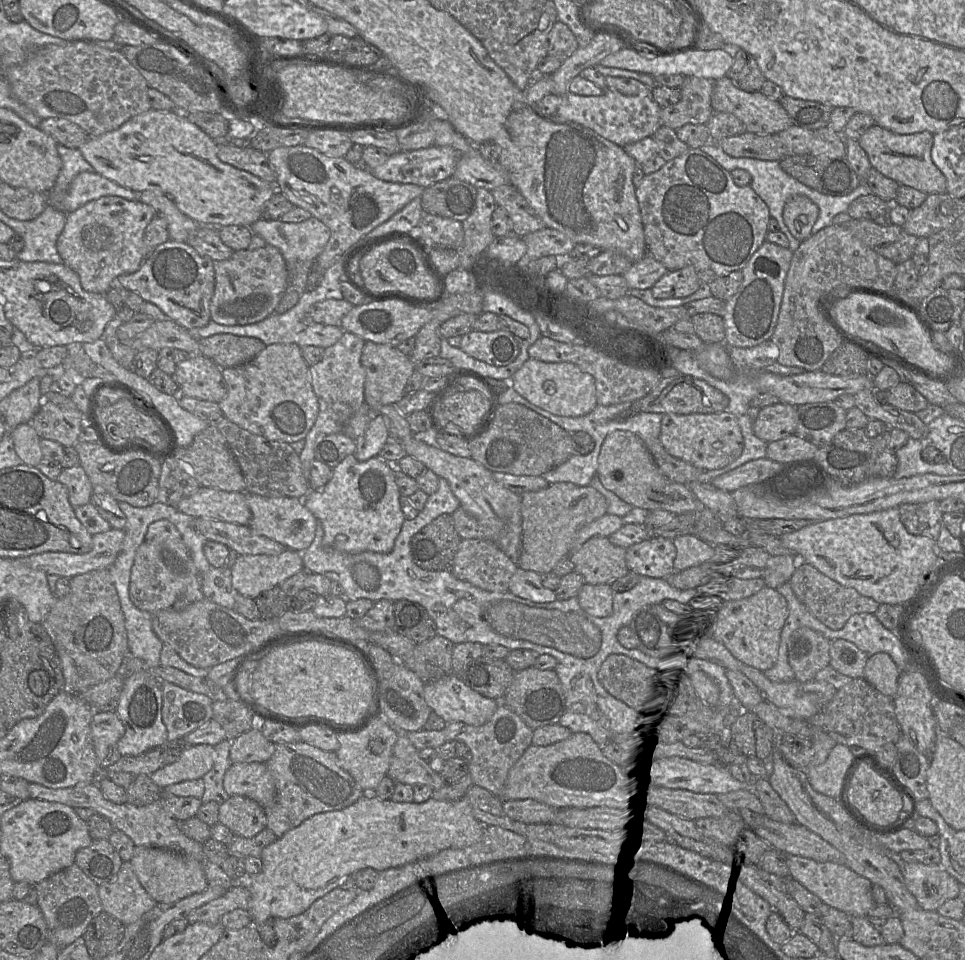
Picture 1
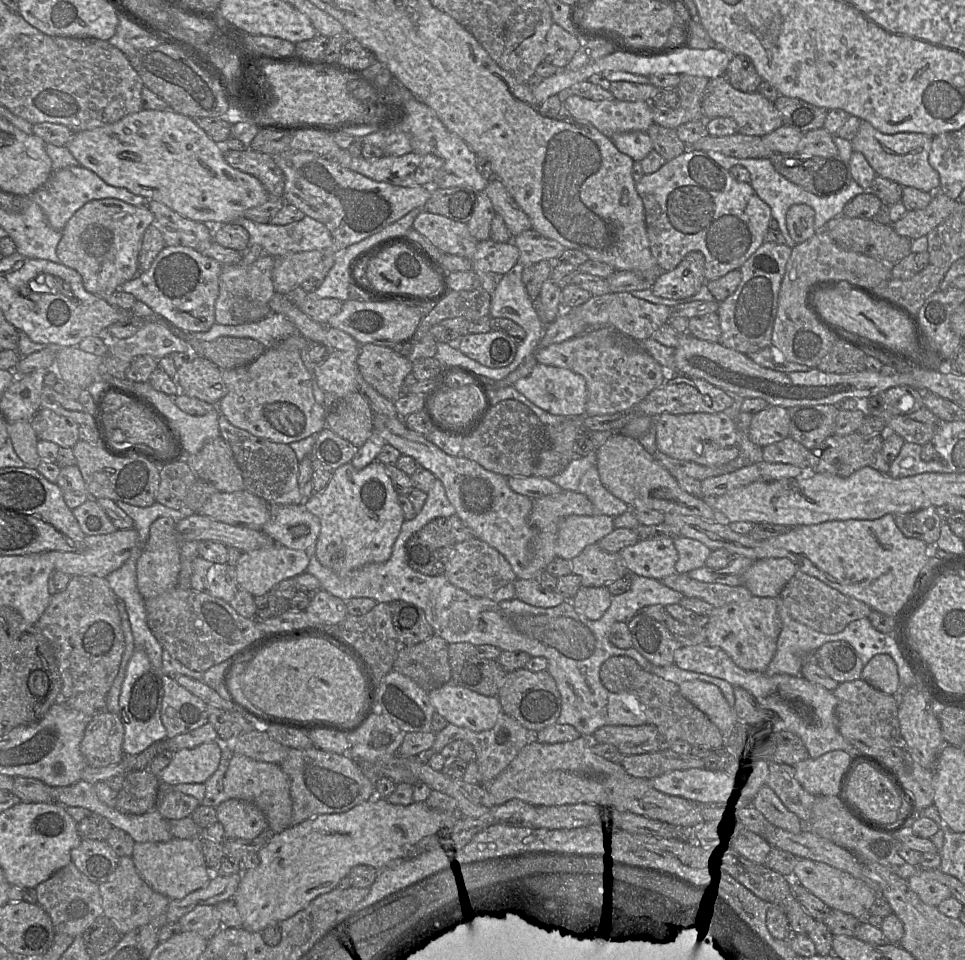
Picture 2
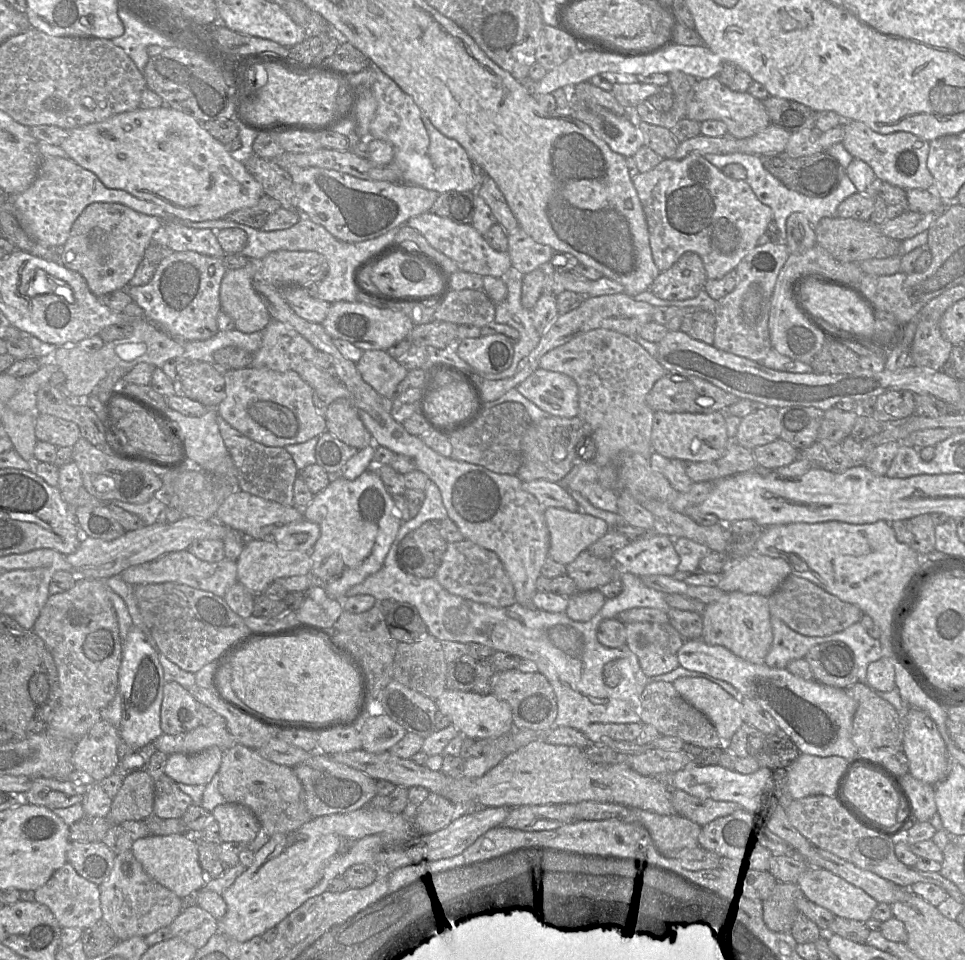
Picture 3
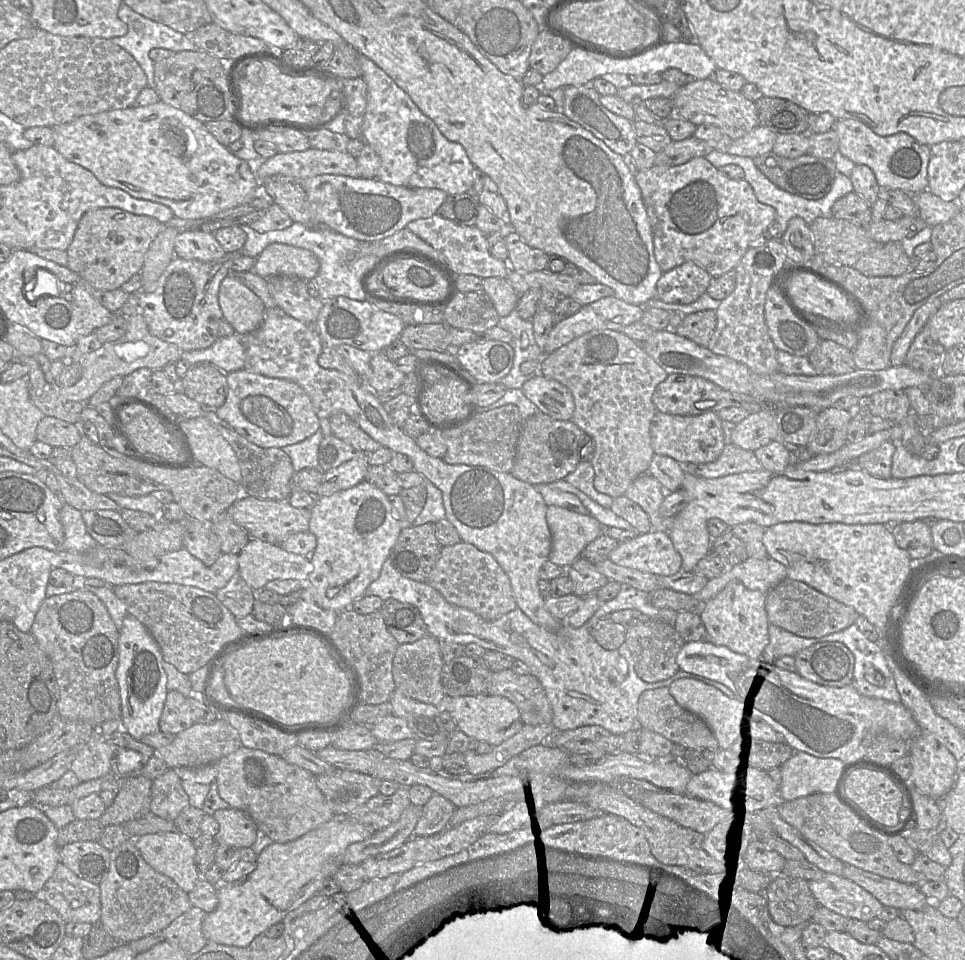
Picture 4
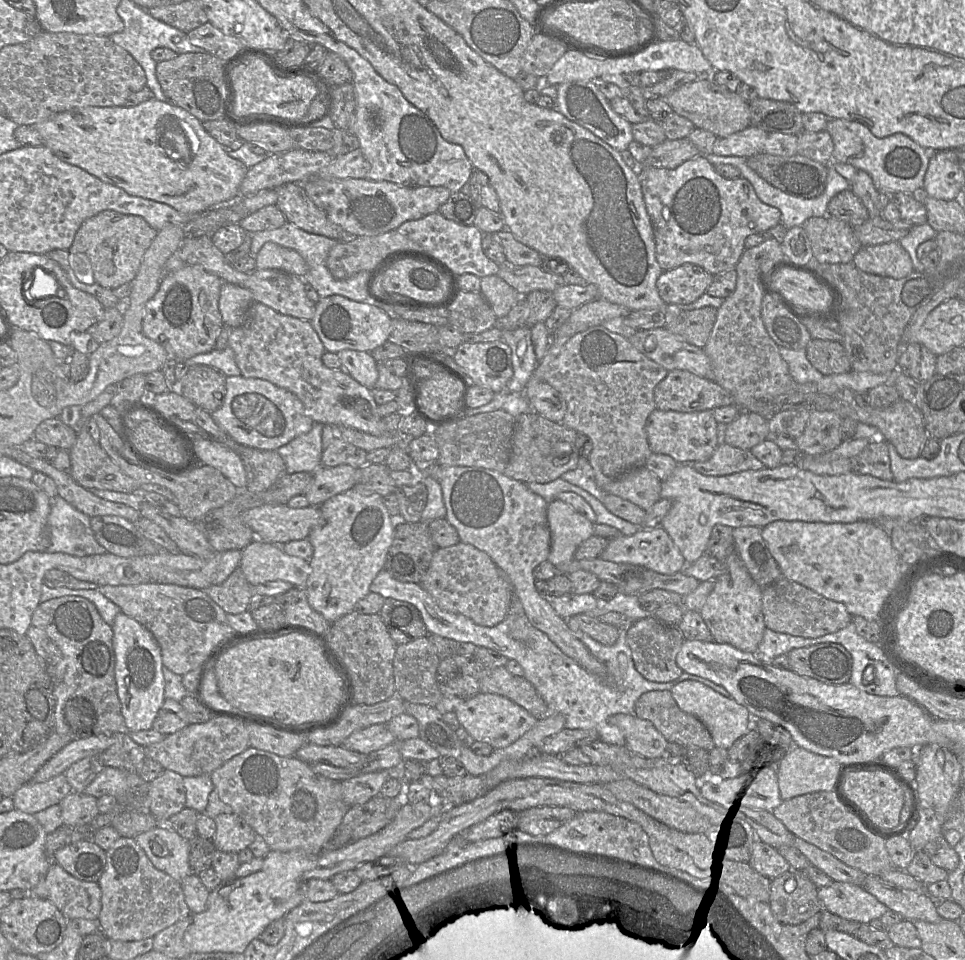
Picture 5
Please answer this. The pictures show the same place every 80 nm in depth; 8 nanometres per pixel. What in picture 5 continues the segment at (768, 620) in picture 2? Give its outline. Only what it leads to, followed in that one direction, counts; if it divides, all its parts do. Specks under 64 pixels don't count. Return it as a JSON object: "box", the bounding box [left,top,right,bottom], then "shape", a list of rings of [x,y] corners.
{"box":[699,551,766,653],"shape":[[[736,551],[724,561],[724,569],[715,579],[714,588],[699,612],[715,642],[728,643],[744,652],[755,653],[758,649],[766,629],[762,587],[751,578]]]}

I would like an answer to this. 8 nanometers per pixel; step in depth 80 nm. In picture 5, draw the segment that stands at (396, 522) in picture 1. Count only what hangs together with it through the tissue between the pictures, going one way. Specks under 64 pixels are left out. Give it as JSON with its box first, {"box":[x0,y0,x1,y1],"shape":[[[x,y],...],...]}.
{"box":[304,489,396,623],"shape":[[[349,489],[319,506],[325,524],[315,527],[308,536],[313,555],[309,560],[311,574],[304,588],[309,605],[330,623],[354,611],[358,601],[370,592],[374,578],[384,568],[396,519],[388,513],[382,497]]]}

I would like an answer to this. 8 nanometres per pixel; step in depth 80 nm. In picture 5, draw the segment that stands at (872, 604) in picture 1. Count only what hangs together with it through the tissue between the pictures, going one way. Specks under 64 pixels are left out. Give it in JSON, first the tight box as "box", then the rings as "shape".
{"box":[762,577,852,638],"shape":[[[780,577],[762,588],[762,612],[766,628],[804,638],[816,638],[834,633],[846,627],[852,620],[844,604],[829,600],[785,577]]]}

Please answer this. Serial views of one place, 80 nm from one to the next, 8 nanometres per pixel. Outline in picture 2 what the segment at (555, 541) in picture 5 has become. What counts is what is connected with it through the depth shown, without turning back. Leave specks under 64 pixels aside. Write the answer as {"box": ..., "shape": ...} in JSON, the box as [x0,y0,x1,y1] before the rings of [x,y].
{"box":[555,515,615,560],"shape":[[[607,515],[567,516],[560,521],[555,545],[556,557],[572,560],[583,549],[615,529],[614,519]]]}

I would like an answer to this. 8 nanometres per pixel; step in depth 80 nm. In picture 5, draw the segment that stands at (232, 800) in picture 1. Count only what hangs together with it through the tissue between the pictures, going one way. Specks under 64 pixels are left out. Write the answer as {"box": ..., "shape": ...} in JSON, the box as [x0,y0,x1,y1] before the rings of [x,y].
{"box":[212,813,256,853],"shape":[[[235,813],[219,814],[214,821],[216,832],[212,842],[218,851],[239,853],[256,838],[256,832]]]}

